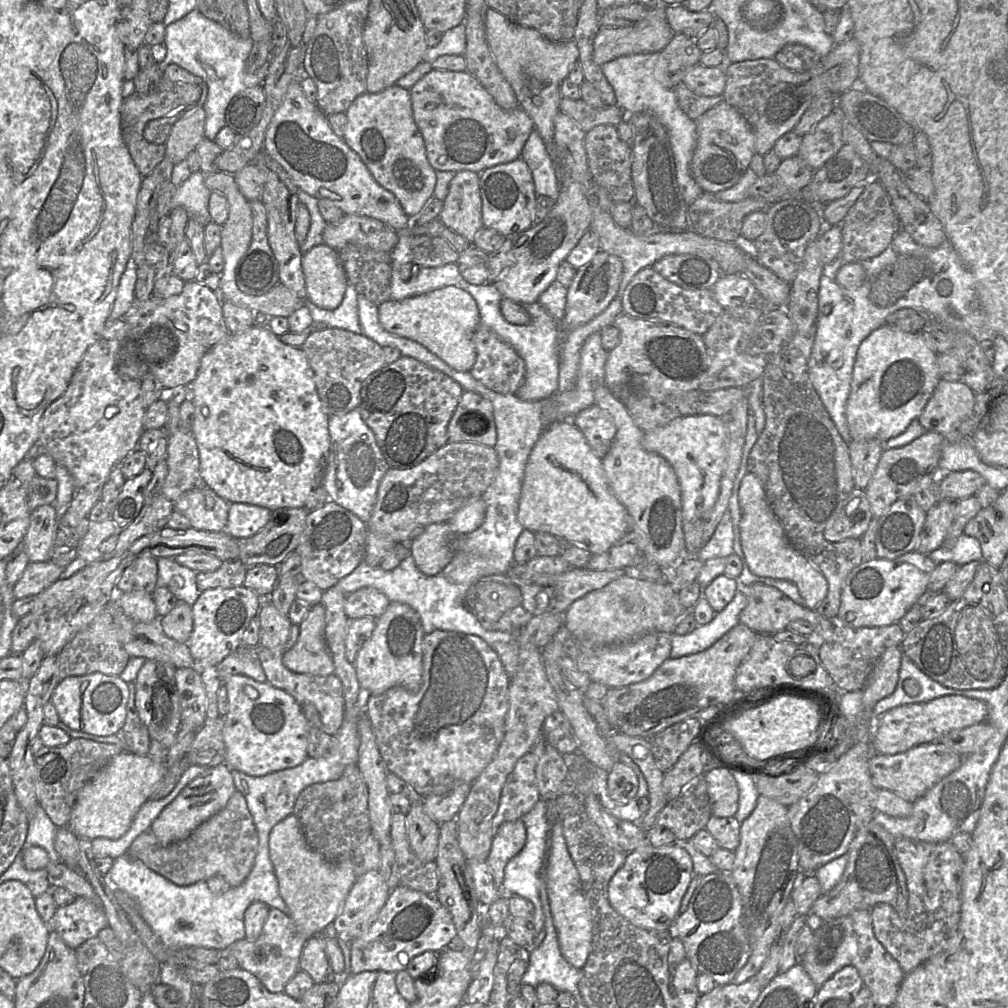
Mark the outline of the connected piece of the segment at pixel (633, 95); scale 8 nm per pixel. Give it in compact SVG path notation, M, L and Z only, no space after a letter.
M661 51L618 57L601 66L602 72L614 90L616 105L626 114L649 112L666 127L676 167L676 179L682 197L691 205L704 191L690 172L690 163L697 144L696 122L680 108L673 89L664 86L655 76L655 65L661 58Z

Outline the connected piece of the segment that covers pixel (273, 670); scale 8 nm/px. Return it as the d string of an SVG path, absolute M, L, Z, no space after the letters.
M292 625L289 640L285 645L275 649L268 649L260 646L257 647L258 657L266 675L266 682L273 687L288 693L300 705L304 703L314 705L319 713L323 730L329 735L334 735L341 727L344 715L344 697L341 681L334 674L325 677L297 674L289 671L283 665L283 655L294 646L298 636L299 625Z

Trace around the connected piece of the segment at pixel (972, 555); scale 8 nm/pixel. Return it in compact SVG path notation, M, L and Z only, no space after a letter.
M963 533L951 548L940 546L928 556L936 565L944 561L951 561L960 566L971 561L982 561L982 550L976 538Z

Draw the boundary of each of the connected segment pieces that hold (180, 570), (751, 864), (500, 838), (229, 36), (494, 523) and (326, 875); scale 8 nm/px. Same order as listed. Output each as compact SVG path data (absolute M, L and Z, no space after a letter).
M159 558L160 580L167 583L167 588L174 594L177 601L192 606L200 595L196 585L197 573L178 564L174 558Z
M759 795L755 809L740 825L740 843L734 854L734 866L730 876L733 878L741 896L742 924L747 932L751 946L751 955L748 961L731 982L742 984L754 977L765 962L778 927L778 918L790 899L793 888L799 882L797 839L788 819L788 807L768 797Z
M522 819L503 823L493 836L487 863L491 869L494 885L503 887L504 870L526 842L526 828Z
M196 8L183 18L165 27L164 44L167 51L164 59L157 64L160 71L163 72L169 64L176 64L194 76L200 77L205 82L208 93L205 103L202 106L206 115L204 137L214 140L220 129L225 126L225 112L230 101L244 89L255 85L262 85L267 75L270 62L264 63L254 73L246 72L245 61L253 46L252 39L250 37L244 39L237 36L226 26L206 18Z
M359 293L357 297L357 302L359 322L365 336L375 341L383 348L389 346L397 348L401 352L401 355L412 357L451 377L461 385L464 391L472 391L478 393L484 398L491 401L491 403L493 404L494 418L497 431L497 442L494 449L496 450L498 455L499 467L494 481L482 494L482 498L487 505L486 515L483 523L479 528L477 528L471 533L465 535L458 535L454 544L454 557L440 573L434 576L424 575L418 570L413 557L409 554L401 561L401 563L395 569L391 571L385 571L380 567L370 567L362 561L362 563L360 563L358 567L354 569L354 571L352 571L346 577L342 578L335 586L340 588L345 594L353 593L364 587L371 587L383 593L390 602L398 602L408 605L418 614L424 634L429 634L435 630L446 630L479 636L490 646L492 646L495 642L512 642L514 635L503 631L488 631L486 628L484 628L478 622L473 612L466 607L464 603L465 595L468 589L472 585L475 585L481 578L492 574L504 574L508 572L509 569L515 564L513 558L513 551L518 536L524 530L524 527L517 519L517 513L519 509L525 469L530 452L532 451L536 441L546 427L555 422L563 420L571 419L573 422L573 418L578 412L595 404L595 387L599 384L606 384L605 365L609 354L609 351L604 349L602 345L601 333L595 332L585 340L580 352L580 362L577 372L576 384L572 390L566 392L557 391L550 397L538 401L526 401L520 399L516 394L501 394L494 392L484 386L480 381L476 380L471 375L470 371L457 371L450 367L448 364L446 364L438 356L430 352L423 345L413 340L389 333L380 324L378 316L379 306L377 304L371 302L365 296Z
M294 814L272 828L269 836L269 856L280 896L298 932L308 939L320 935L338 916L357 879L352 859L329 861L310 848Z

